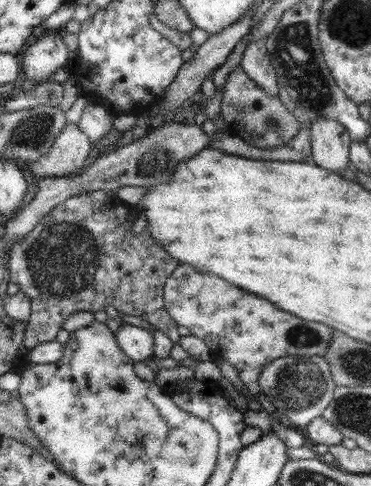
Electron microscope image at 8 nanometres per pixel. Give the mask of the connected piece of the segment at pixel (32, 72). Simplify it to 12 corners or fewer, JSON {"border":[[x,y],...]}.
{"border":[[58,31],[41,33],[20,56],[24,80],[64,66]]}

